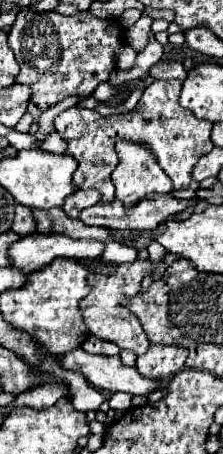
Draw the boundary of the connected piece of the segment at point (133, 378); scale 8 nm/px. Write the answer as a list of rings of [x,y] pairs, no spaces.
[[[76,347],[62,357],[62,367],[82,373],[86,381],[104,393],[124,391],[130,395],[148,395],[160,383],[148,381],[136,373],[134,367],[122,365],[120,357],[100,357],[88,355],[82,347]]]

